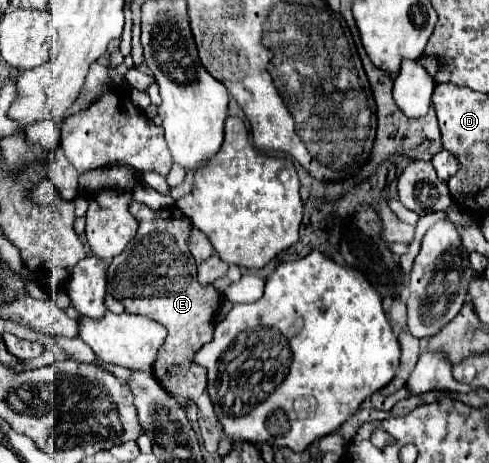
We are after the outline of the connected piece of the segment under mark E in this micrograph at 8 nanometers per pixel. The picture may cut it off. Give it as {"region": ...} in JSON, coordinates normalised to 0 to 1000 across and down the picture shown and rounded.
{"region":[[[268,436],[264,454],[284,479],[284,497],[260,536],[223,570],[219,631],[239,644],[260,674],[301,683],[346,713],[317,782],[317,816],[342,847],[366,851],[395,873],[423,834],[423,799],[395,773],[403,756],[436,730],[431,695],[452,661],[452,644],[436,622],[415,622],[403,609],[403,570],[382,527],[395,488],[362,445],[313,458],[297,441]]]}

